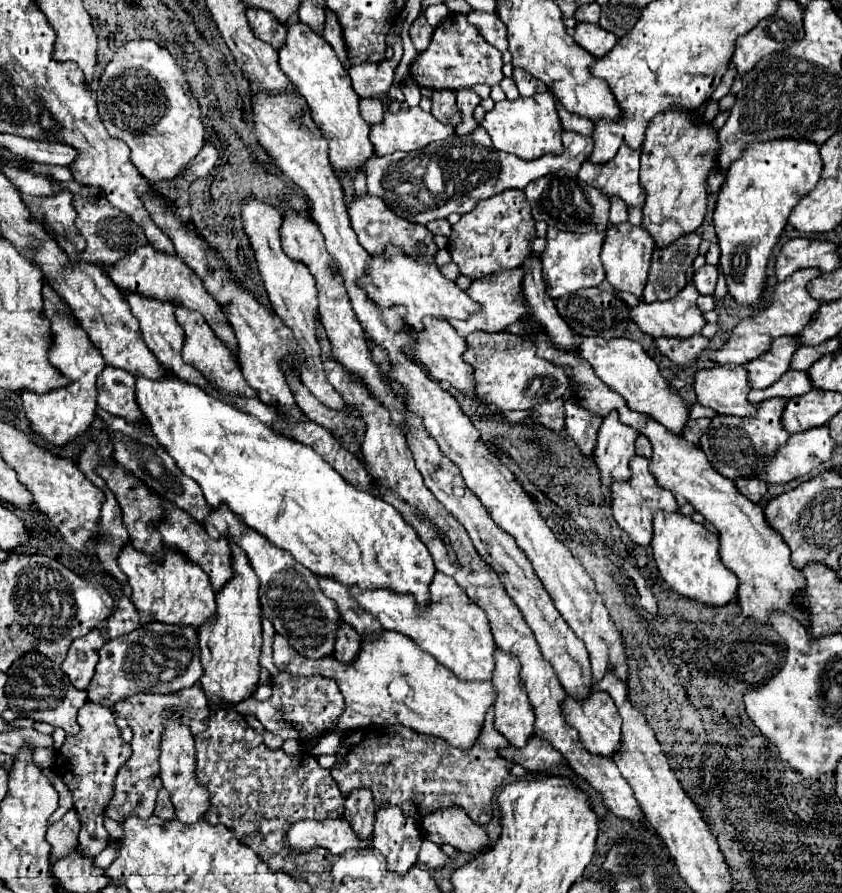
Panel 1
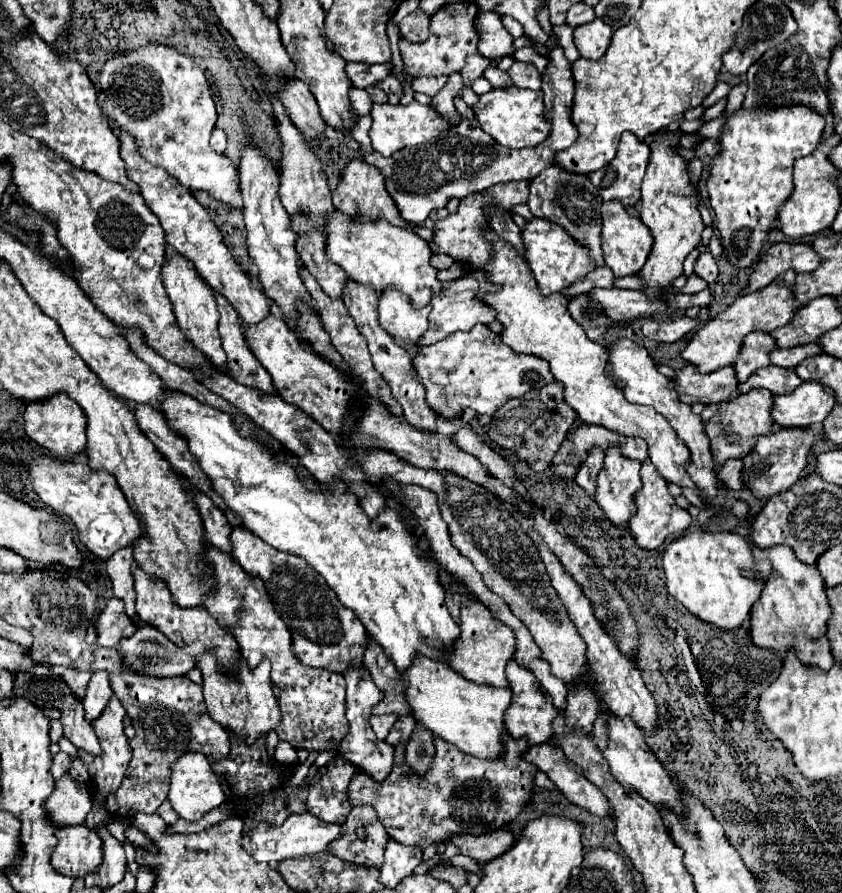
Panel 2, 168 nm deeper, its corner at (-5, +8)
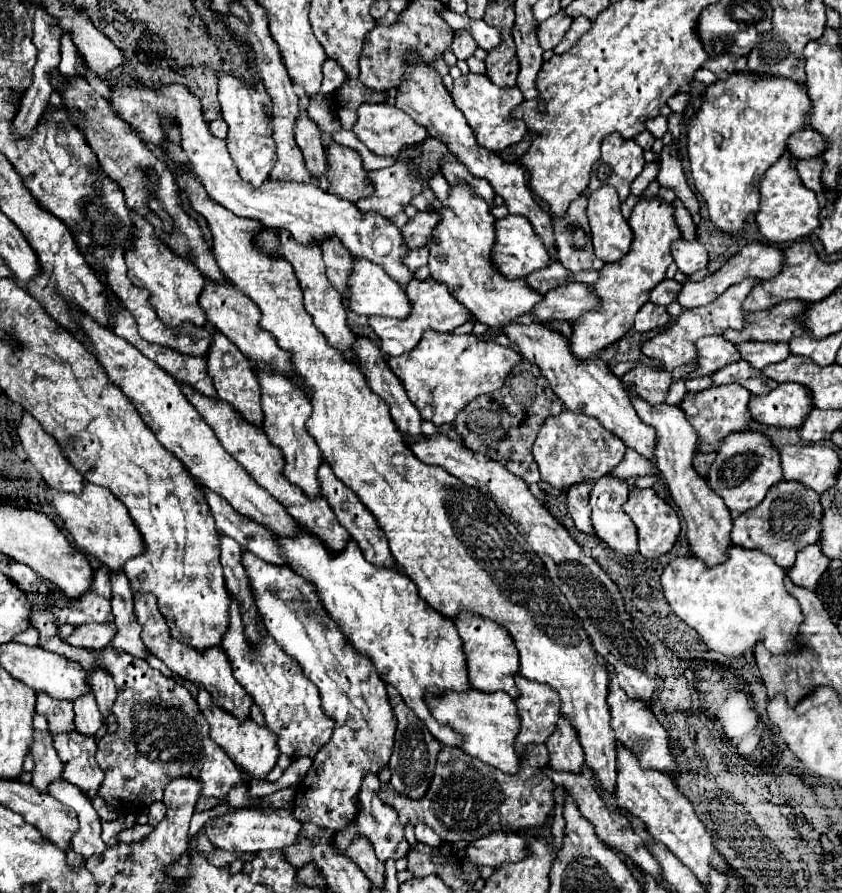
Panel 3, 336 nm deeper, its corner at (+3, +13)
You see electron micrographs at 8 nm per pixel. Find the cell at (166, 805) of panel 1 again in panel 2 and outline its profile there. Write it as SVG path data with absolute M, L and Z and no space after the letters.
M165 800L165 802L157 808L157 814L165 820L165 824L175 824L175 822L179 820L179 816L177 816L177 812L171 808L169 800Z

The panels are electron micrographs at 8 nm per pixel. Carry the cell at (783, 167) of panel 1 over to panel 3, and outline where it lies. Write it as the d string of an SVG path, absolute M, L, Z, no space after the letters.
M747 71L739 75L731 73L725 81L715 81L705 91L701 109L691 117L689 123L689 161L695 189L707 201L711 223L723 233L737 235L739 231L743 231L747 217L759 211L759 183L767 169L787 151L787 139L807 127L809 109L811 101L795 81L775 77L757 81Z

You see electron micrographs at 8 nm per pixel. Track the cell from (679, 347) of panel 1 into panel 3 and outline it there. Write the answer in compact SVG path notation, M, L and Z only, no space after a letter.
M645 303L639 309L639 313L635 315L635 329L639 333L665 329L669 323L671 323L671 315L667 313L667 309L659 307L659 305L653 305L653 303Z

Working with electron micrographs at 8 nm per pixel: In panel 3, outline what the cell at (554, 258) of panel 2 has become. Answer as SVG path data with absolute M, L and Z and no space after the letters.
M507 215L505 219L495 221L495 245L491 257L495 261L495 267L499 267L499 271L507 275L507 279L525 279L527 275L531 275L531 271L545 269L551 263L551 255L547 247L543 247L543 239L535 235L535 229L531 227L531 223L527 223L527 219L523 219L523 215Z

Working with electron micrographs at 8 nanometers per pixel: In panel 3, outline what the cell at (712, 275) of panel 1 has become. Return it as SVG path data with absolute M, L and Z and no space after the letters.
M679 239L671 245L671 255L685 275L691 275L707 265L707 249L699 241Z

